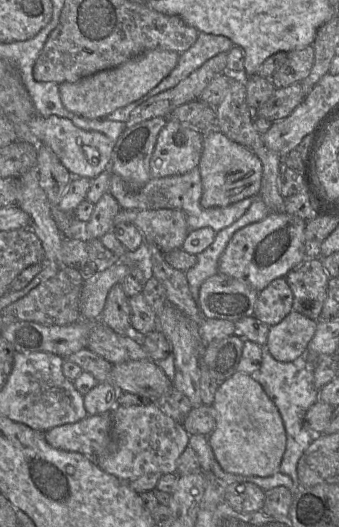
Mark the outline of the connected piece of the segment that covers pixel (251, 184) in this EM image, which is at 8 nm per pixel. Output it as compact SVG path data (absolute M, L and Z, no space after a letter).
M209 130L209 131L201 131L201 132L206 132L204 134L203 138L203 149L200 157L200 161L198 164L198 169L200 171L201 175L201 181L202 181L202 196L200 199L200 204L203 208L213 208L213 207L224 207L227 205L230 205L232 203L241 201L247 197L255 196L259 193L260 187L261 187L261 178L262 178L262 164L259 158L252 152L250 151L247 147L240 145L233 140L229 139L227 136L225 136L222 132L219 130Z

